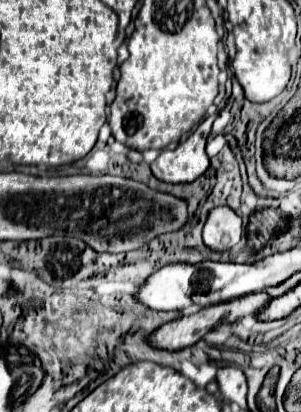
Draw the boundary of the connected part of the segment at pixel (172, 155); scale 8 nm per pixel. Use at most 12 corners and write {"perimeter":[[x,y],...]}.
{"perimeter":[[213,115],[151,163],[165,183],[193,183],[209,167]]}

